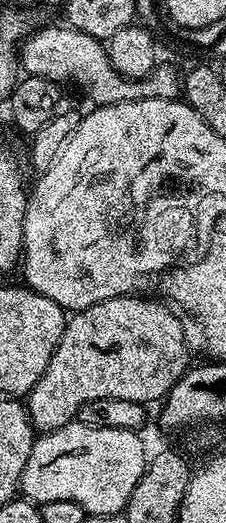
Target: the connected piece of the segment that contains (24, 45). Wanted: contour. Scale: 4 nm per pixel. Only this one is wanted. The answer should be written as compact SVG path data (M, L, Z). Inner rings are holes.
M67 24L60 26L44 26L41 30L33 29L28 37L21 43L18 51L18 57L23 73L25 75L33 74L49 78L61 84L73 82L86 97L92 101L93 107L117 105L119 102L142 101L144 98L170 98L175 99L182 90L182 74L176 71L172 66L157 65L156 69L145 78L123 78L122 75L110 64L108 51L105 43L94 36L86 36L86 32L74 30Z

